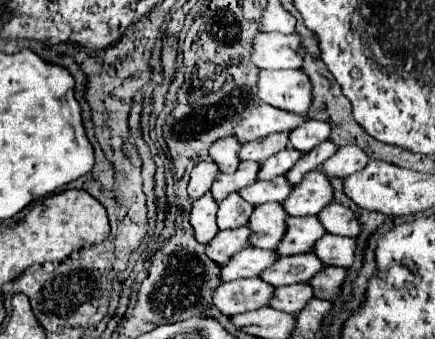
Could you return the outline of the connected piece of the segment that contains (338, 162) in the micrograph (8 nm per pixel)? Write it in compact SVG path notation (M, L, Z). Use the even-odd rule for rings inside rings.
M348 145L348 147L338 147L338 151L318 169L326 177L348 177L348 175L364 169L368 161L370 161L368 155L364 155L364 151L360 151L360 147Z

